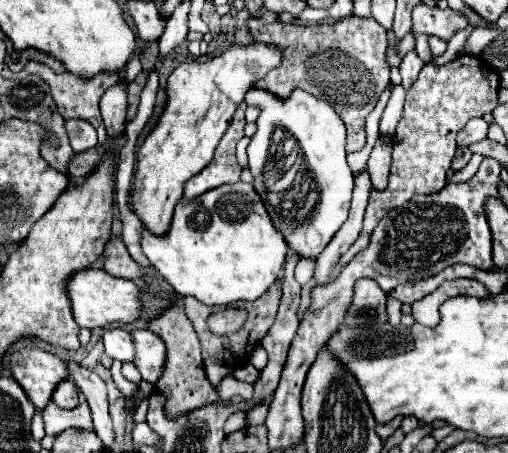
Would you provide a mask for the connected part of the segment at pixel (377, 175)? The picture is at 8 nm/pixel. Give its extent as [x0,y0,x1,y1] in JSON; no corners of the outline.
[367,135,393,191]

